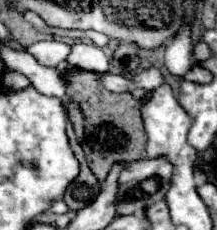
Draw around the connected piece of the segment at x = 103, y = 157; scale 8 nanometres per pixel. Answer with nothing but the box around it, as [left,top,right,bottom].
[65,71,147,183]

